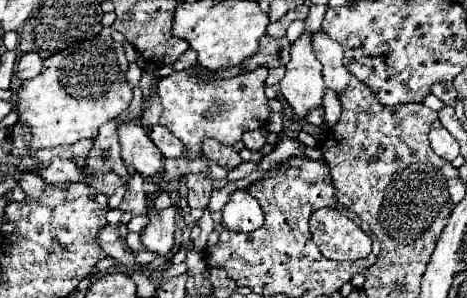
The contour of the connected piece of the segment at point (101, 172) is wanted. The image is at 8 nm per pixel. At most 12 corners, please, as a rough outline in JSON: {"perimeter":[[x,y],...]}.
{"perimeter":[[114,119],[86,161],[90,185],[108,197],[130,177]]}

